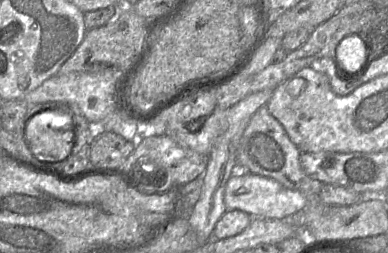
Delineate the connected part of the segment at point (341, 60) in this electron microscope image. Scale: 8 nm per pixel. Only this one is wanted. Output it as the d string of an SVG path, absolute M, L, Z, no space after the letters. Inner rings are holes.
M358 34L346 36L337 46L336 63L348 73L360 72L369 60L367 40Z

